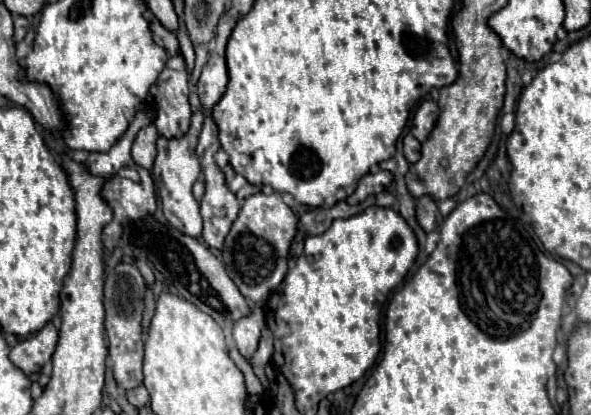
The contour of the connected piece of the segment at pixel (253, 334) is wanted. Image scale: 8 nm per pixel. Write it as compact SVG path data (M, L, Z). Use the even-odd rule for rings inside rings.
M253 309L253 315L251 317L243 317L235 323L233 327L233 339L235 339L235 345L239 349L239 353L249 361L259 345L259 333L261 333L261 327L265 325L265 319L263 319L263 311L261 309Z

